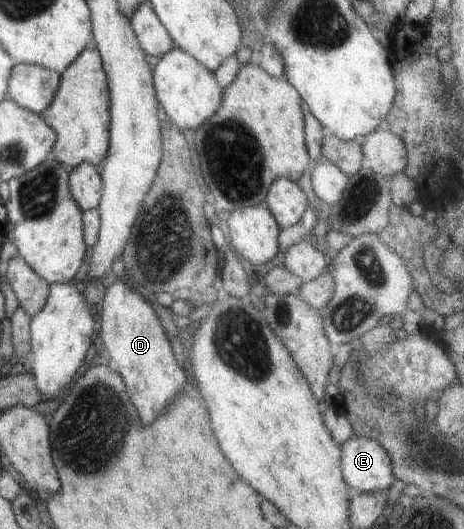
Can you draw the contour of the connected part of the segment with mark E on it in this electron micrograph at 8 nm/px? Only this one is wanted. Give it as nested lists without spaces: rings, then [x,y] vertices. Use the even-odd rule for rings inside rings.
[[[354,435],[340,447],[341,471],[349,487],[361,493],[389,490],[395,477],[391,458],[379,442]]]

